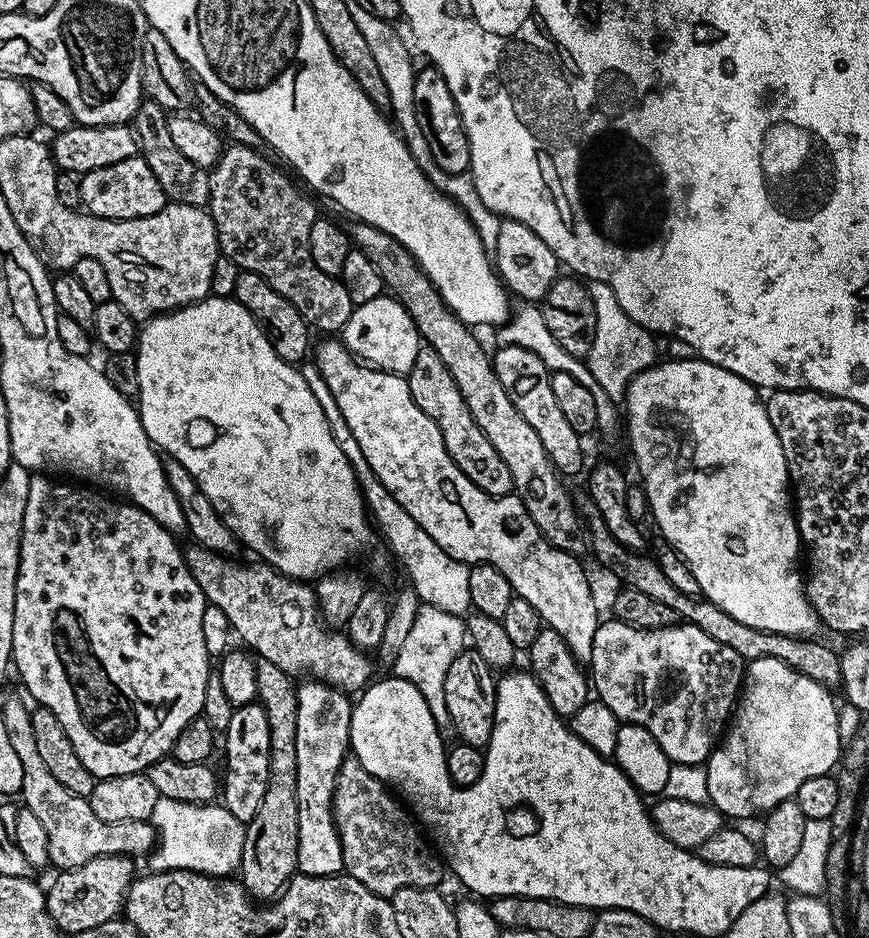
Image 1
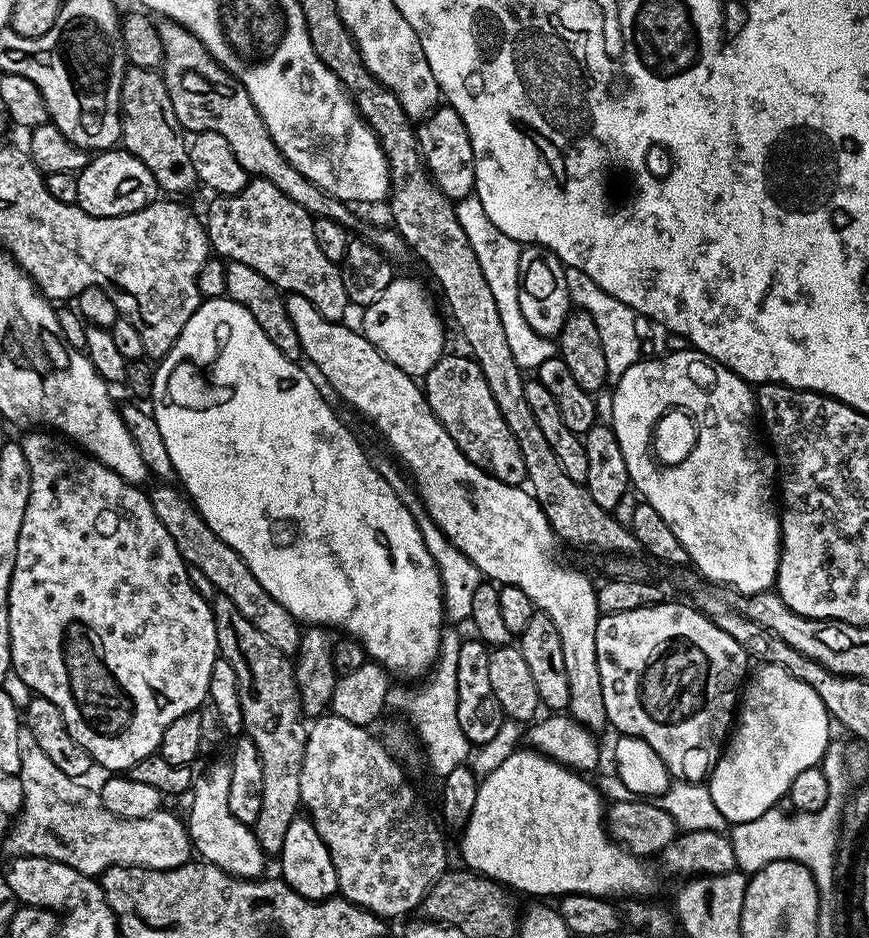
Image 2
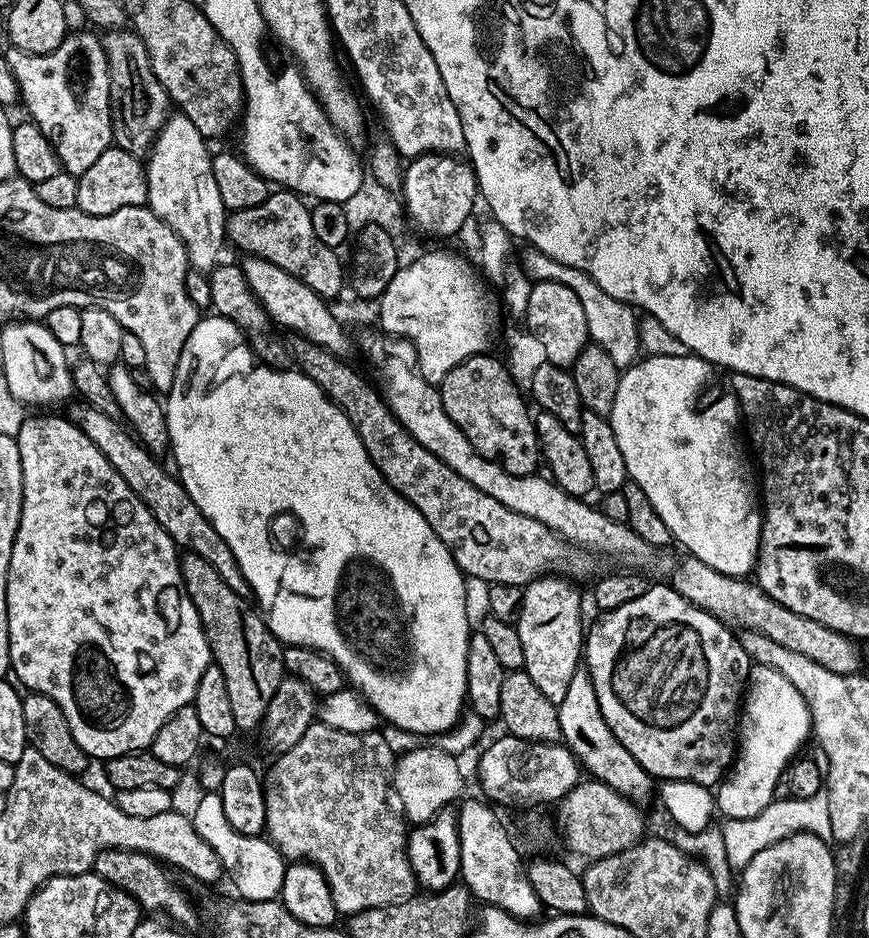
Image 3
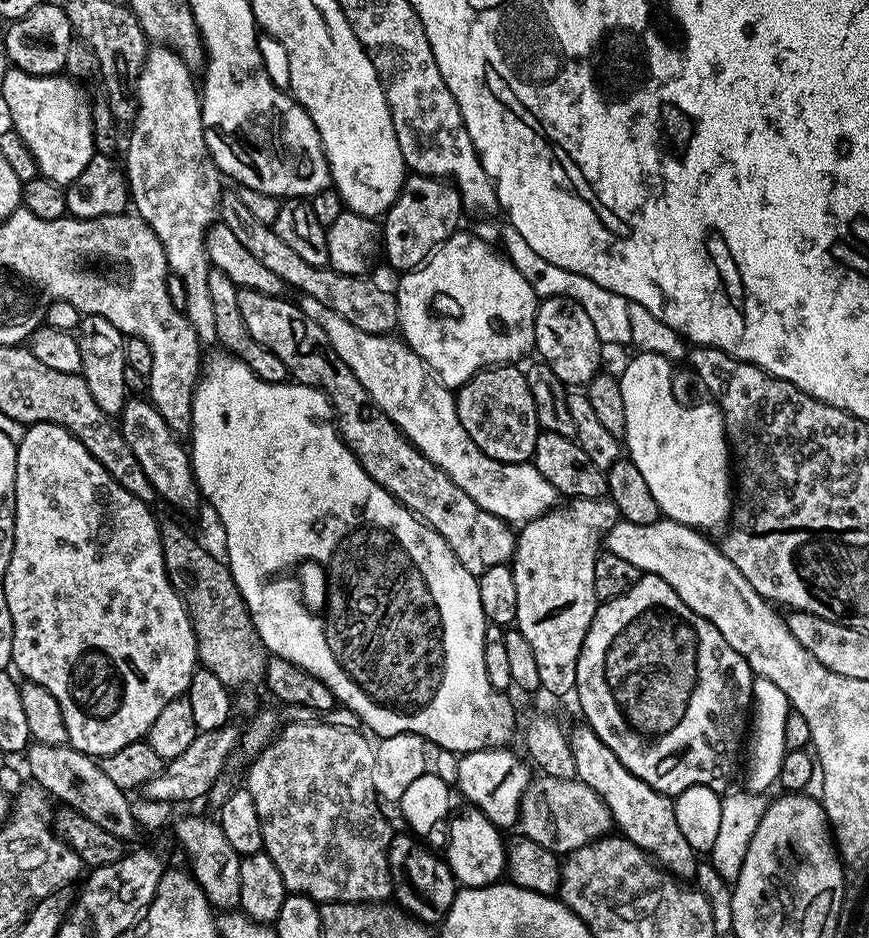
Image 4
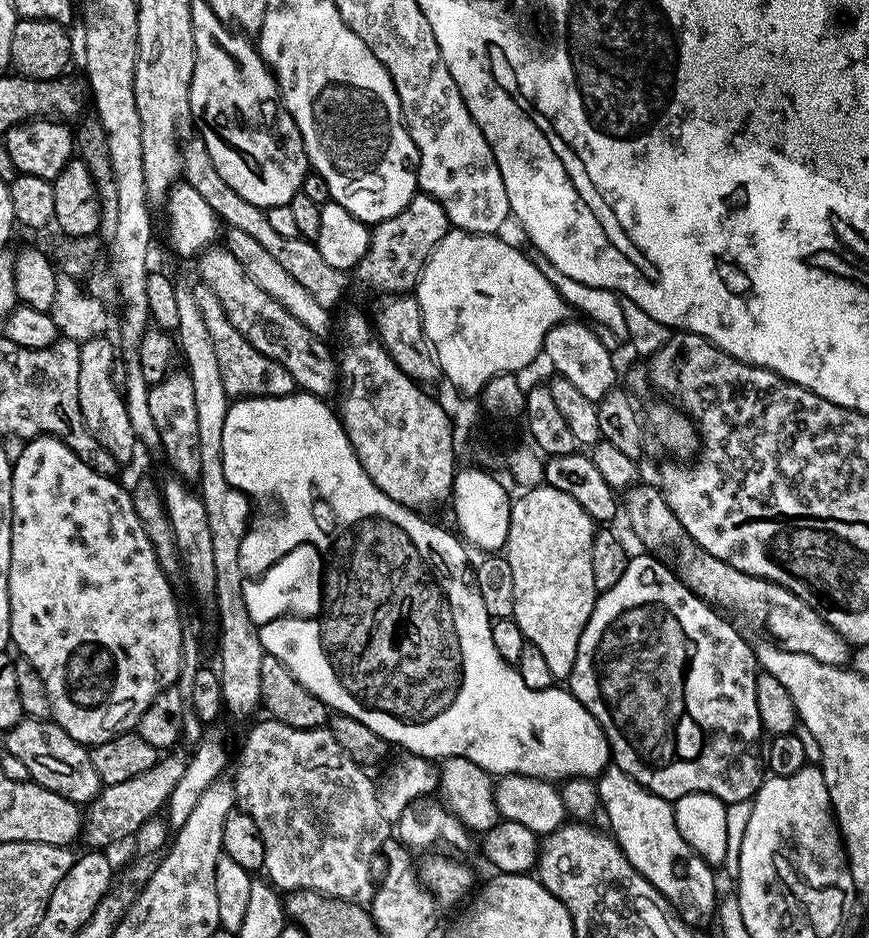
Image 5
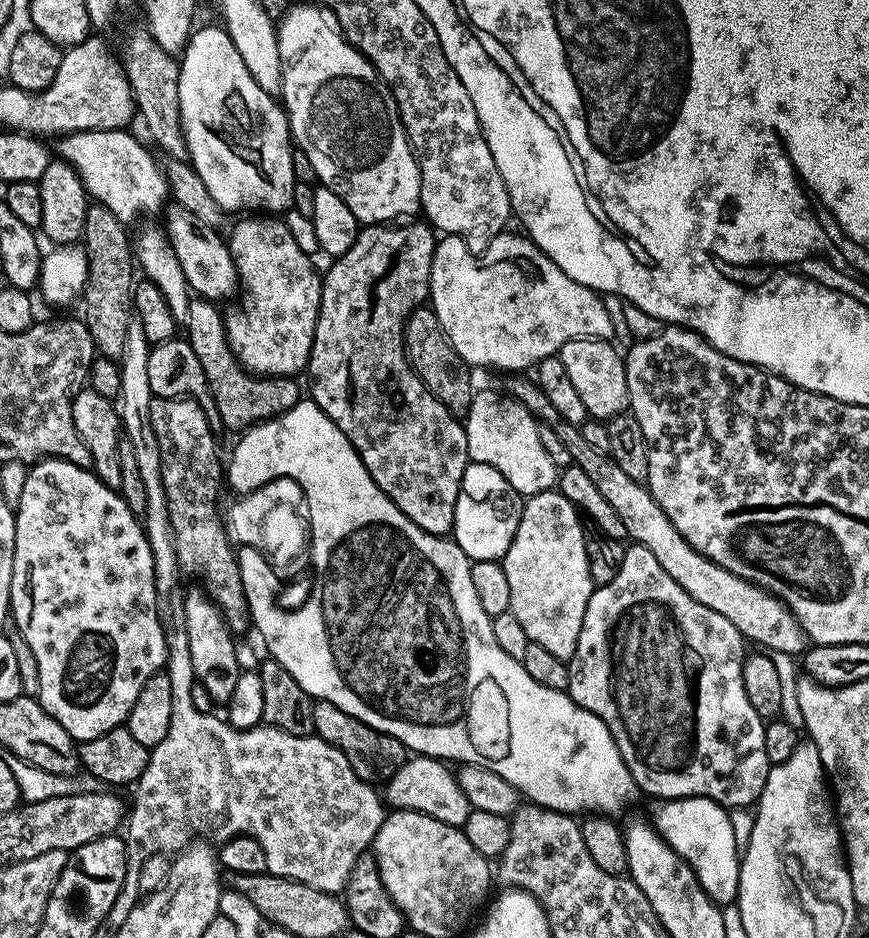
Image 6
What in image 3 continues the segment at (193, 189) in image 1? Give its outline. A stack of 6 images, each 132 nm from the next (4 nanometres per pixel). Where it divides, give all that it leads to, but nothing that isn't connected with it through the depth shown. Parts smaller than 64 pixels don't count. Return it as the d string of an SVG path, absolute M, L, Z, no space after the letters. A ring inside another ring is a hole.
M123 27L105 31L102 39L110 74L110 106L115 147L141 158L147 157L152 150L156 135L168 121L170 115L168 95L158 82L158 78L154 78L154 70L150 66L150 54L146 54L146 46L139 34Z

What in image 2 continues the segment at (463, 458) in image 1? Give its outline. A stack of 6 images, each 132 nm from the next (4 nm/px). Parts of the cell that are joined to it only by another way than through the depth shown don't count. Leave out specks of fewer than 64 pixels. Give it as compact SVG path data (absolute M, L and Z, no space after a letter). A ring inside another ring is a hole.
M445 353L423 377L428 405L470 461L507 485L523 485L527 481L526 466L517 439L502 418L481 367L472 357L463 355Z

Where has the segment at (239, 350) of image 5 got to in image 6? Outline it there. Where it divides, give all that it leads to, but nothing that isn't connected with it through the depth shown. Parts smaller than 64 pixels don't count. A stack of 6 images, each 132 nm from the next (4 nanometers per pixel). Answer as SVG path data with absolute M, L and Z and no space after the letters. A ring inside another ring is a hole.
M192 298L188 301L188 319L186 327L186 339L188 345L198 354L198 362L202 362L202 374L206 374L208 390L212 394L214 412L220 415L220 420L228 428L233 428L236 434L243 433L245 430L253 428L256 424L261 424L263 420L273 420L275 416L280 416L286 410L290 410L295 404L300 403L302 393L295 383L297 382L290 376L254 376L248 372L238 362L236 355L230 351L230 342L226 338L224 329L224 318L219 308L213 301L203 298Z

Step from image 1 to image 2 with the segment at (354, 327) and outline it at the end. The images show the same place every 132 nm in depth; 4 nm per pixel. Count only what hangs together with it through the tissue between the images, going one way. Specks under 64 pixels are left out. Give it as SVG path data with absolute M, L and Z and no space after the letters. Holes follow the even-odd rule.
M394 278L378 302L363 309L364 337L380 351L394 366L401 368L407 376L423 378L446 352L444 347L444 324L428 297L428 292L416 280Z

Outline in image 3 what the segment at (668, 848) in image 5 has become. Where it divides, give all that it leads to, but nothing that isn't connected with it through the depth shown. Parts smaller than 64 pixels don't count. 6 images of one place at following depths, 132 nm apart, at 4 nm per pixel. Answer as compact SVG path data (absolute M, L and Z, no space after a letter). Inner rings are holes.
M578 667L570 678L566 698L562 698L558 705L557 714L558 722L561 723L560 740L575 754L581 769L591 779L602 781L633 802L641 802L640 800L646 799L651 792L653 795L653 777L637 762L634 754L630 754L630 750L626 750L626 746L622 746L618 738L614 738L614 730L606 726L606 718L602 718L602 710L598 710L598 696L594 694L594 684L588 677L587 667Z

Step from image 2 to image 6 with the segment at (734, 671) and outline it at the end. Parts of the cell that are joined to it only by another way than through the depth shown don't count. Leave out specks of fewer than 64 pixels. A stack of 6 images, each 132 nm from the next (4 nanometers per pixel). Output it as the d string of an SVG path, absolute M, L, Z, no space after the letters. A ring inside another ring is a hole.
M635 542L629 543L624 550L624 557L618 566L618 574L608 584L593 587L592 596L588 599L586 614L582 622L582 630L578 634L576 652L572 659L567 661L568 665L568 687L566 689L572 701L580 708L590 710L610 730L618 750L622 754L624 764L628 767L628 774L633 785L636 784L648 796L660 796L661 801L681 800L683 796L705 796L714 801L715 804L723 804L725 808L747 809L759 801L762 790L766 786L769 762L766 758L766 738L764 737L765 721L760 718L747 698L746 687L743 685L743 666L746 659L746 641L740 635L740 631L722 614L714 614L706 606L694 602L666 570L658 566L658 558L646 550L646 546Z

